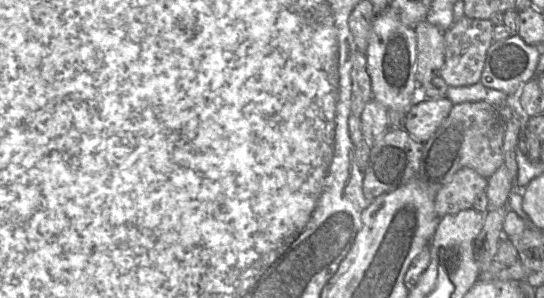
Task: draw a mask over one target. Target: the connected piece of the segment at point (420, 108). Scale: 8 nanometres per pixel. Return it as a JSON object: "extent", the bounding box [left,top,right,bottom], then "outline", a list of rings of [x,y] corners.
{"extent":[404,98,453,143],"outline":[[[417,98],[406,112],[404,130],[414,139],[425,143],[448,116],[453,103],[447,99]]]}

